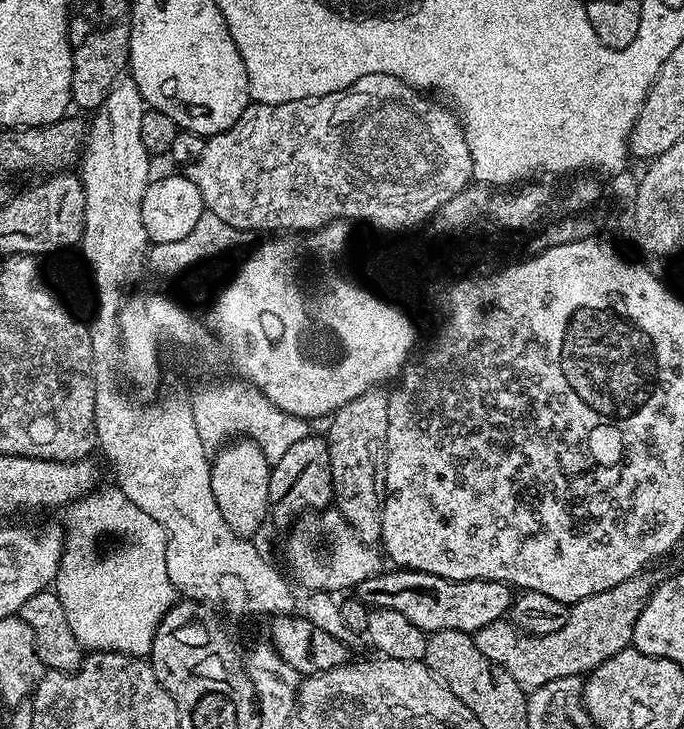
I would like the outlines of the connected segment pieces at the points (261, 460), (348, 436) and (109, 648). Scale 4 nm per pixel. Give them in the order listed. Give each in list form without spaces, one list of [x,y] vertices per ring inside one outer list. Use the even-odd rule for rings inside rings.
[[[237,439],[215,453],[212,460],[214,499],[218,501],[218,510],[222,510],[222,518],[226,518],[226,526],[230,526],[234,534],[245,538],[255,537],[264,519],[269,519],[271,473],[272,465],[253,440]]]
[[[383,387],[358,394],[346,406],[332,413],[326,439],[330,450],[330,474],[334,507],[369,546],[380,544],[384,509],[384,459],[388,425],[388,392]]]
[[[118,486],[111,487],[97,487],[89,492],[87,496],[83,496],[81,500],[73,502],[67,509],[68,528],[66,527],[64,532],[64,553],[60,556],[60,569],[54,581],[54,591],[57,598],[62,602],[62,610],[66,610],[66,622],[70,622],[70,630],[74,630],[74,638],[78,638],[78,642],[84,649],[92,652],[124,652],[128,656],[144,658],[152,651],[152,639],[162,622],[162,618],[178,600],[177,590],[170,582],[170,574],[166,574],[168,533],[164,531],[163,526],[157,520],[150,518],[150,514],[145,514],[142,510],[138,510],[138,506],[134,506],[134,502],[130,502],[130,498],[126,498],[126,494],[122,494],[122,490]],[[103,536],[113,536],[114,539],[121,540],[121,544],[117,546],[116,552],[100,553],[100,539]]]

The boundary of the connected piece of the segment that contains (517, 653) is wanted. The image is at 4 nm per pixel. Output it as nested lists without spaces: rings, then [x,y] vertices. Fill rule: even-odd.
[[[652,571],[637,572],[635,576],[626,578],[624,582],[618,582],[618,586],[602,594],[590,594],[590,598],[582,598],[578,603],[571,605],[566,618],[566,626],[562,626],[562,630],[554,630],[554,634],[542,634],[541,636],[521,634],[511,619],[505,618],[498,622],[490,622],[490,626],[482,626],[482,630],[471,633],[474,646],[478,646],[478,650],[482,650],[486,658],[490,658],[498,666],[507,670],[514,678],[514,682],[518,682],[525,690],[541,688],[546,686],[546,682],[554,682],[558,678],[583,677],[593,672],[606,658],[612,658],[614,654],[618,654],[623,648],[632,644],[638,614],[642,614],[646,602],[651,598],[653,590],[657,588],[662,579],[661,573]]]

